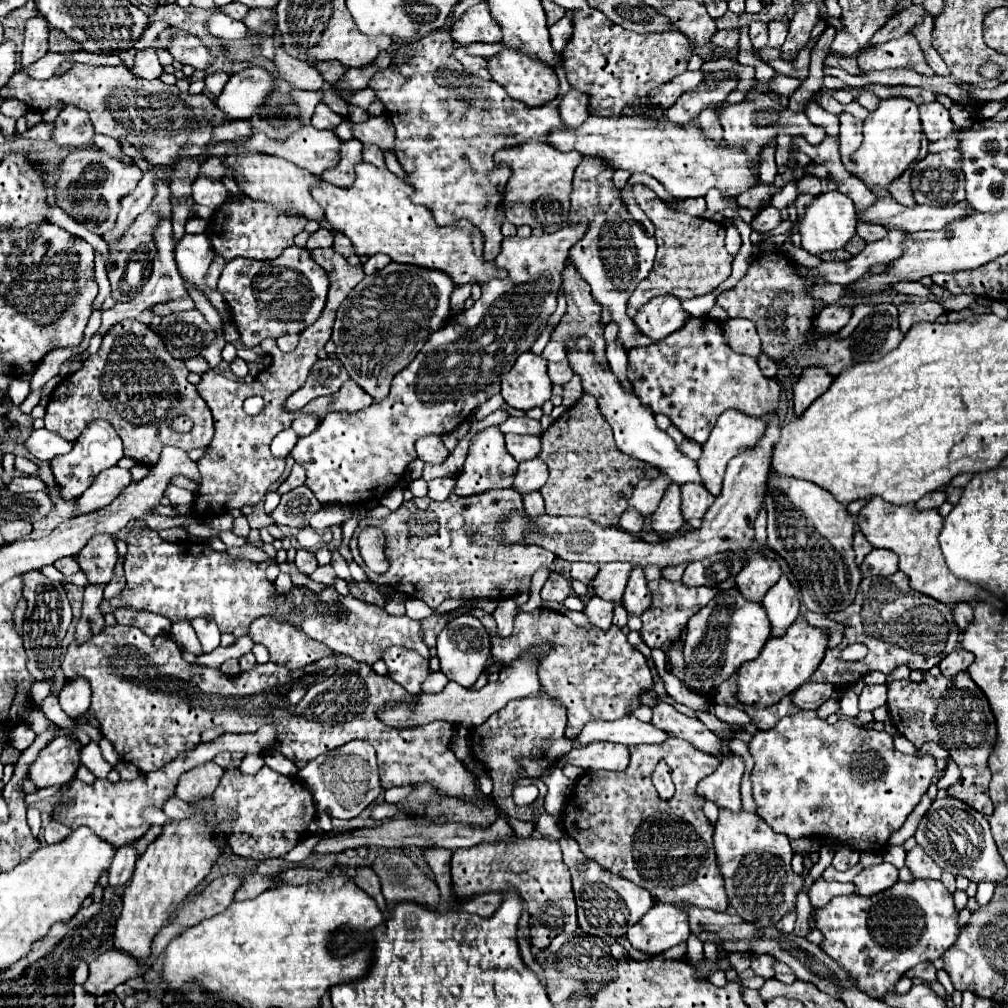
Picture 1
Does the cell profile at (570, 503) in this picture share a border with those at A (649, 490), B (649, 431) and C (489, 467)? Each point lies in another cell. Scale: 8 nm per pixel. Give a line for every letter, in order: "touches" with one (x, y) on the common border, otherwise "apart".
A: touches (636, 486)
B: touches (614, 438)
C: apart

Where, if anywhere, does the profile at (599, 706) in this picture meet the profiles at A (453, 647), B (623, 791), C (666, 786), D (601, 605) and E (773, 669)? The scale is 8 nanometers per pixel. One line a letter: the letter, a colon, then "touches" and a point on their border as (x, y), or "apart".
A: touches (488, 633)
B: apart
C: apart
D: touches (602, 629)
E: apart

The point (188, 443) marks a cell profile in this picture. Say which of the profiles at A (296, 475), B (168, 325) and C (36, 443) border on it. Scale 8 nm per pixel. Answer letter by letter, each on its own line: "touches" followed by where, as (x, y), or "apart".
A: apart
B: touches (166, 348)
C: touches (59, 434)

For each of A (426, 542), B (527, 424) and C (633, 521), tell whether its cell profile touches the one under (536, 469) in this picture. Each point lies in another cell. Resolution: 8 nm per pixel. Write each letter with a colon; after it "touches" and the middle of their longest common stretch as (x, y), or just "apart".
A: touches (516, 491)
B: apart
C: apart

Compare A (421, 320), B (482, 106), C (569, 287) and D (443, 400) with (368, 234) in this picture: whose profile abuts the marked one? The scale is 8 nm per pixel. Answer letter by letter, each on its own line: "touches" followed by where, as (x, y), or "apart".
A: touches (427, 267)
B: touches (449, 224)
C: apart
D: touches (496, 276)

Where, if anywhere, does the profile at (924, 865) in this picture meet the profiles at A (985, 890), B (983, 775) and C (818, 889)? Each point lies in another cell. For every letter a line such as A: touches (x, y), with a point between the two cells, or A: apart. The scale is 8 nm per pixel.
A: apart
B: apart
C: apart

